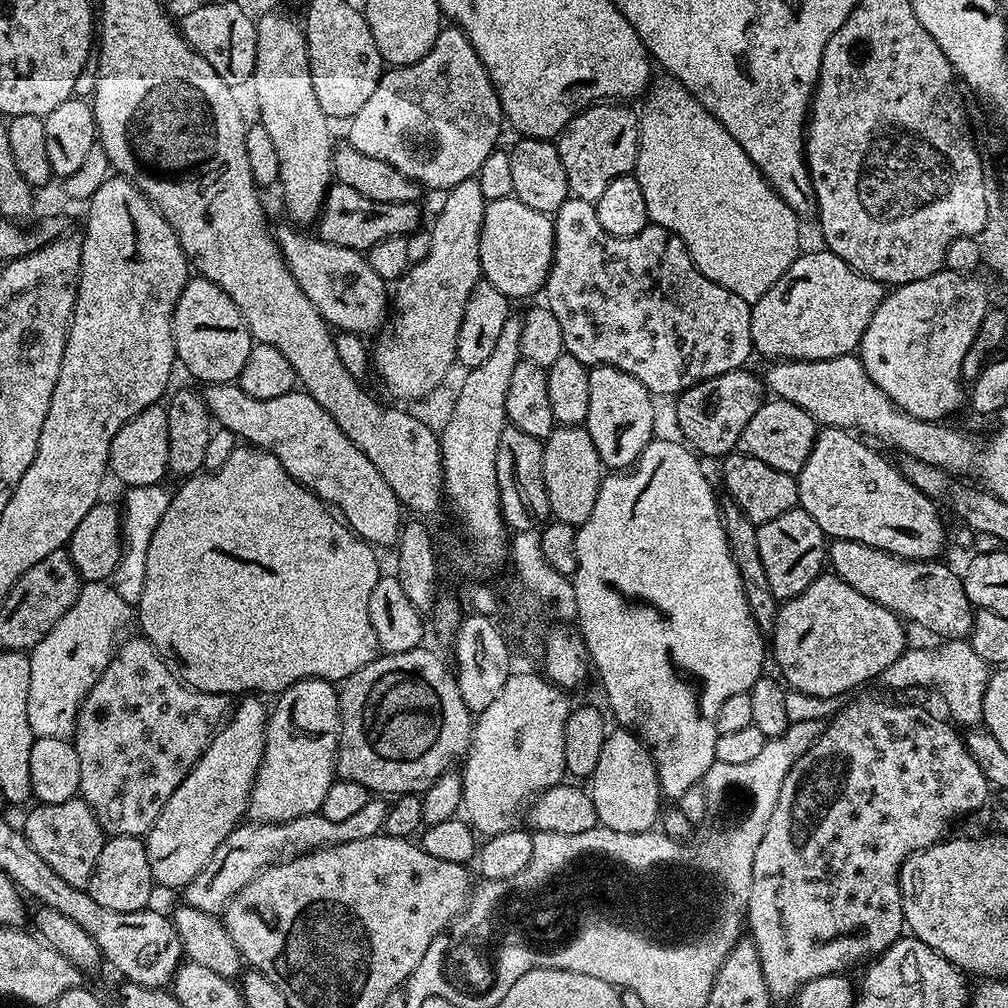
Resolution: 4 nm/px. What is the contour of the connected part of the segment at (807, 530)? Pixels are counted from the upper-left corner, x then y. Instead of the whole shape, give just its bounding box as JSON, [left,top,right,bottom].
[756,506,826,602]

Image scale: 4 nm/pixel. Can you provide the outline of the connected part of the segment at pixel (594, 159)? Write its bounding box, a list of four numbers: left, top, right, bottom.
[555,102,640,202]

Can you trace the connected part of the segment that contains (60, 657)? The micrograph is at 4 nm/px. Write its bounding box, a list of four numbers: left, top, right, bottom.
[28,582,134,738]

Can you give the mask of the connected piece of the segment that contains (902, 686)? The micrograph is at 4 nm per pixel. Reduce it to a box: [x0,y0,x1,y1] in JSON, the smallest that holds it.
[877,640,991,727]

